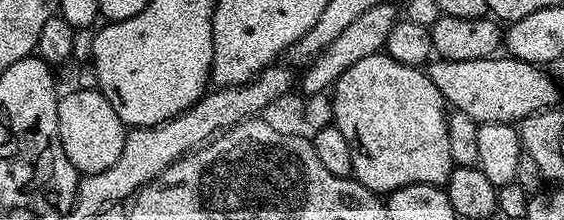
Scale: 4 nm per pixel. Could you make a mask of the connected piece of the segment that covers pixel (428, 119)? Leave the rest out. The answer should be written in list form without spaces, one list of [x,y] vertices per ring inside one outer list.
[[[388,54],[363,58],[351,66],[331,89],[333,124],[343,130],[351,146],[353,176],[363,186],[378,194],[388,194],[412,184],[448,185],[455,167],[451,142],[447,139],[449,112],[443,94],[431,82],[428,71],[412,64],[392,60]]]

